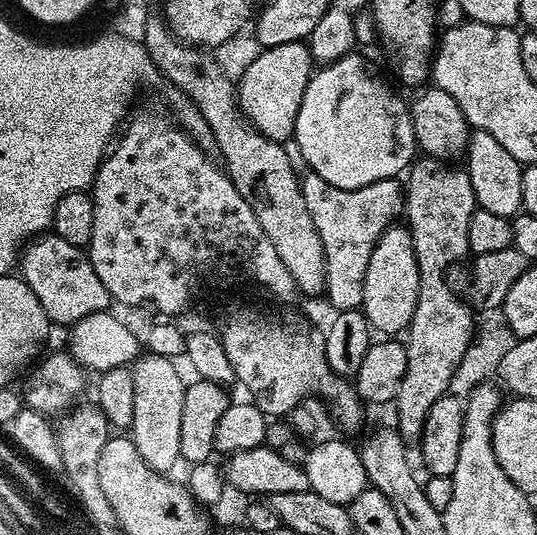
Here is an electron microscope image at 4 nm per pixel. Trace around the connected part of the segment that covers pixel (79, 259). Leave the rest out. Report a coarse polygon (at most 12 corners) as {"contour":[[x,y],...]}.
{"contour":[[55,233],[24,247],[19,272],[54,325],[112,298],[88,253]]}

